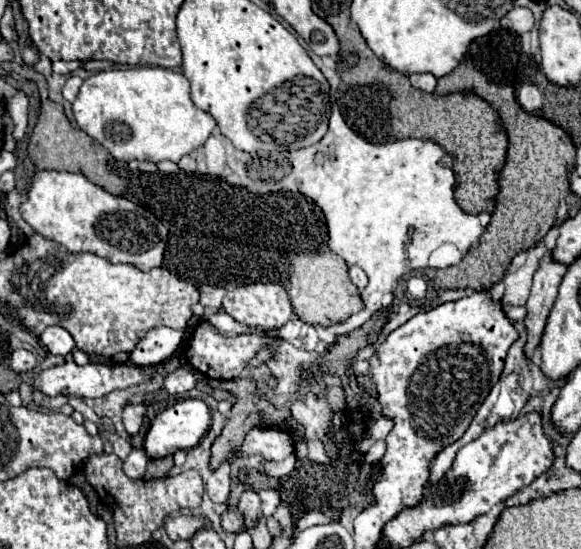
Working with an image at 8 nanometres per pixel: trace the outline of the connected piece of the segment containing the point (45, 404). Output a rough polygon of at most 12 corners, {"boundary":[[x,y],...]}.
{"boundary":[[34,392],[34,402],[48,410],[64,406],[66,396],[50,398],[42,392]]}

